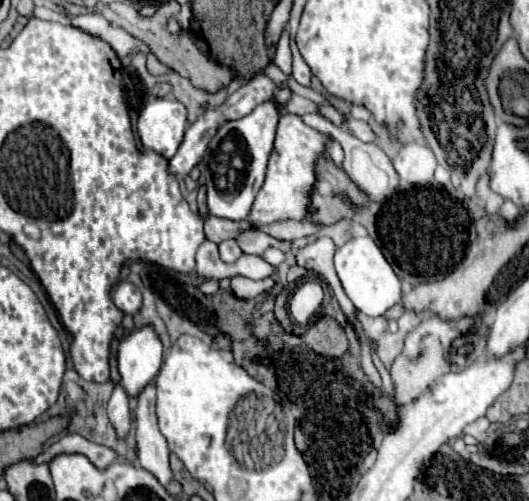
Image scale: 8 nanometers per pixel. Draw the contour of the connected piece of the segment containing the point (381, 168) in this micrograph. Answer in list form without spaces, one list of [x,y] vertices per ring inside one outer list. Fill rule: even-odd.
[[[318,113],[304,115],[302,121],[304,121],[308,127],[312,127],[312,129],[324,133],[324,135],[334,137],[334,139],[342,145],[342,149],[344,149],[344,153],[346,153],[346,159],[344,159],[344,163],[342,163],[342,169],[344,169],[344,171],[348,173],[348,177],[356,183],[356,187],[360,187],[360,191],[364,191],[364,195],[368,195],[368,199],[382,201],[382,199],[386,199],[388,195],[392,195],[392,193],[396,191],[396,187],[398,187],[396,169],[392,167],[392,161],[388,159],[388,155],[386,155],[378,145],[374,145],[374,143],[364,143],[364,141],[356,139],[350,131],[332,125],[328,119],[324,119],[324,117],[318,115]]]

